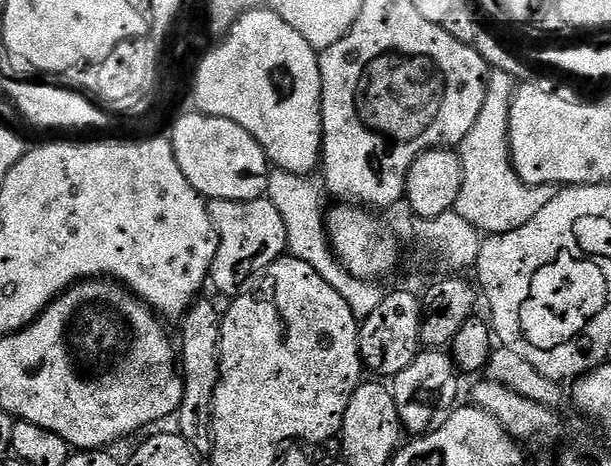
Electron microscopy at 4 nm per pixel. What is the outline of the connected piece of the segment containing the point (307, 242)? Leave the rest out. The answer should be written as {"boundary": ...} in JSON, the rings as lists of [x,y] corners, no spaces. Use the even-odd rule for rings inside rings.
{"boundary":[[[274,169],[266,179],[265,196],[276,207],[276,211],[280,211],[280,219],[284,219],[289,256],[308,263],[308,267],[312,267],[312,271],[316,271],[316,275],[320,275],[320,279],[324,279],[324,283],[328,283],[328,287],[333,287],[340,295],[340,299],[344,299],[344,303],[352,307],[355,317],[361,319],[372,315],[372,311],[380,307],[384,289],[378,286],[381,284],[373,280],[352,276],[342,266],[334,253],[334,246],[330,243],[330,235],[326,231],[324,209],[322,213],[323,194],[320,189],[318,194],[317,187],[310,180],[309,176],[289,173],[283,169]]]}

